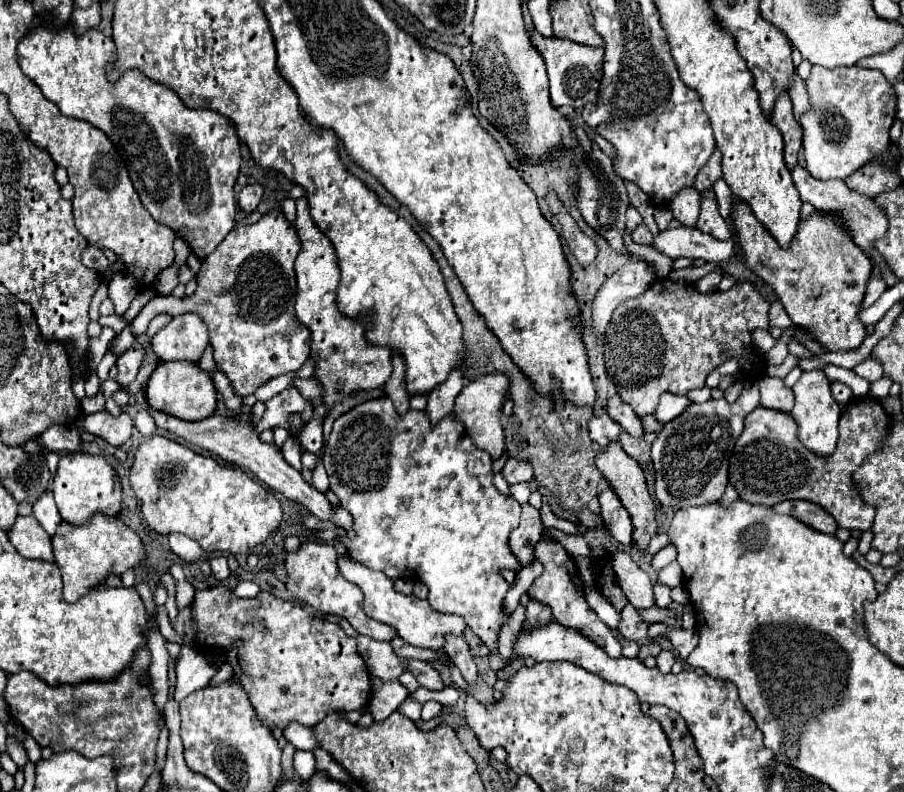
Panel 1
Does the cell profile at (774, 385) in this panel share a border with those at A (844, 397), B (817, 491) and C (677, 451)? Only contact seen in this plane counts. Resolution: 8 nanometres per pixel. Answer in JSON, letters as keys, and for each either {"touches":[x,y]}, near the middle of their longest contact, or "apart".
{"A":"apart","B":{"touches":[774,409]},"C":{"touches":[758,392]}}

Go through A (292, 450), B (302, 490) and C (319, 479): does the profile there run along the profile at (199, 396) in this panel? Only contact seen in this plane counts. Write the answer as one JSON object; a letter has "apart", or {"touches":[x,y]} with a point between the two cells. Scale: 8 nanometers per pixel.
{"A":"apart","B":{"touches":[176,415]},"C":"apart"}

